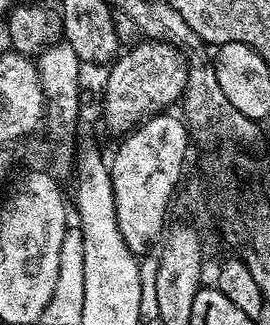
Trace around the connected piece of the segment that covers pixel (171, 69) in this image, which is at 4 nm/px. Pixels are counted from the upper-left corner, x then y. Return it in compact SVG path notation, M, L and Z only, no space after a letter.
M140 41L118 54L108 68L109 76L105 79L103 122L106 129L121 137L132 131L138 123L144 123L149 116L172 108L169 106L182 98L188 69L187 55L169 43Z

